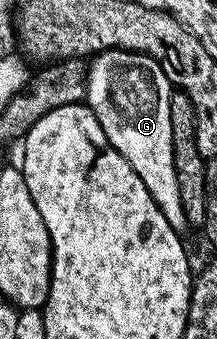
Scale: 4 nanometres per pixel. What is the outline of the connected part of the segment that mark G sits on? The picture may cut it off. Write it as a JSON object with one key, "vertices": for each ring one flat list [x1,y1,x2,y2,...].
{"vertices":[[98,52,87,65,86,103,98,118,110,146,130,162,146,182,150,198,166,214,173,230,183,233,189,227,178,198,178,178,174,170,174,146,170,126,170,102,174,85,166,78,162,66,144,52]]}

